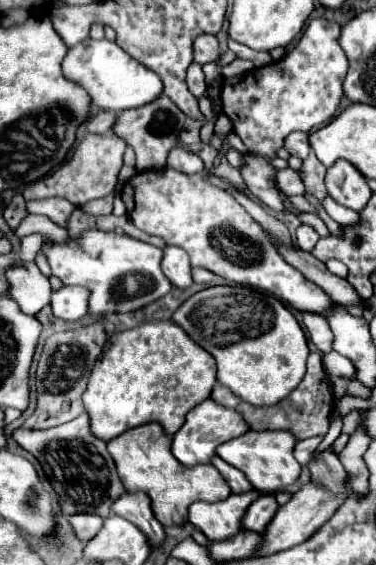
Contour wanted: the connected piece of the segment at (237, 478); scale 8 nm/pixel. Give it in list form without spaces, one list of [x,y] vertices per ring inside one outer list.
[[[215,456],[211,462],[213,462],[213,466],[221,472],[221,476],[225,478],[225,482],[229,484],[229,488],[231,488],[233,492],[247,492],[247,490],[253,490],[253,488],[251,488],[251,482],[247,480],[247,476],[245,476],[243,472],[239,472],[237,468],[233,468],[233,466],[229,466],[227,462],[219,460],[217,456]]]

